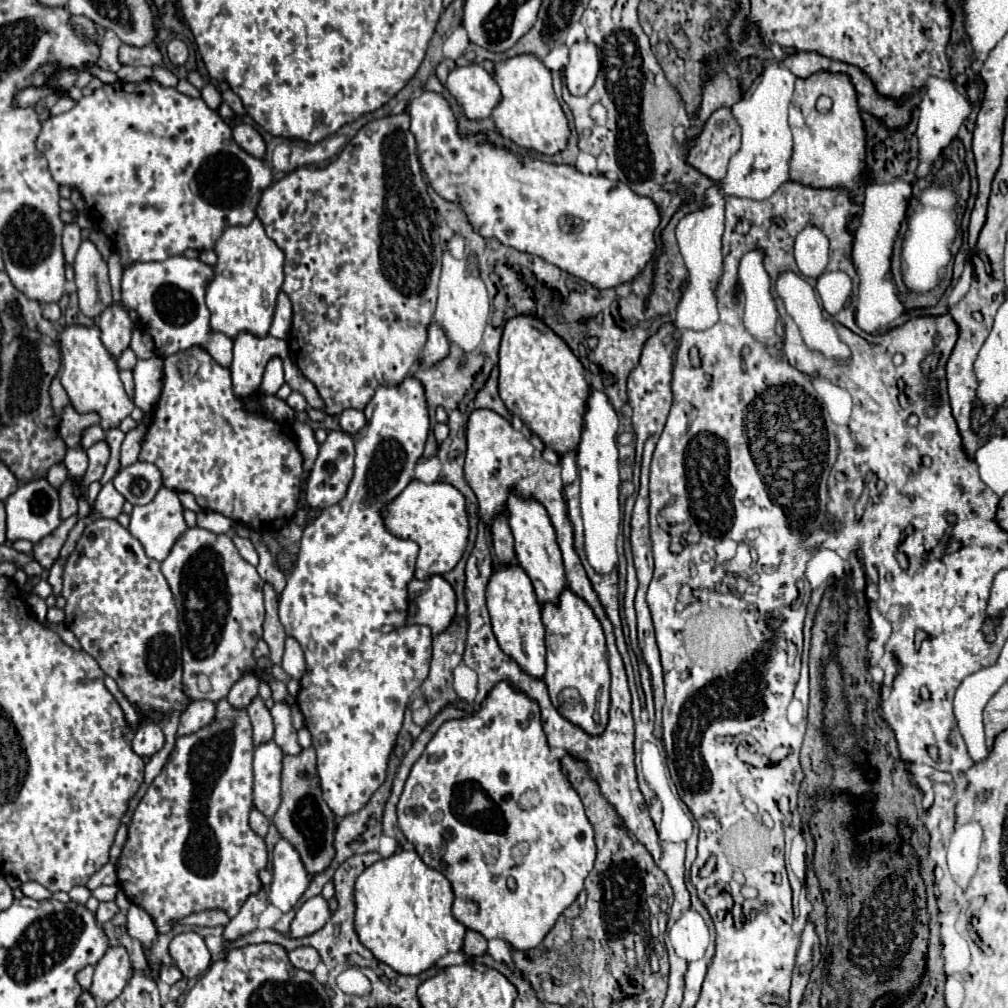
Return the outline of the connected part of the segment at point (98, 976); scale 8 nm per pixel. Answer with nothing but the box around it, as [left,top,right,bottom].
[90,946,132,1004]

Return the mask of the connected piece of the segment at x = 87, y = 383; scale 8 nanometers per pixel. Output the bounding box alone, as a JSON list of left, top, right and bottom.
[60,326,134,432]

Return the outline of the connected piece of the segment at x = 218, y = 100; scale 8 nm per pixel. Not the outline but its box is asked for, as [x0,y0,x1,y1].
[201,83,223,110]

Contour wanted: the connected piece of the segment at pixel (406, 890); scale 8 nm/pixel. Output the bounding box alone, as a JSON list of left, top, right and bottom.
[354,850,466,976]

